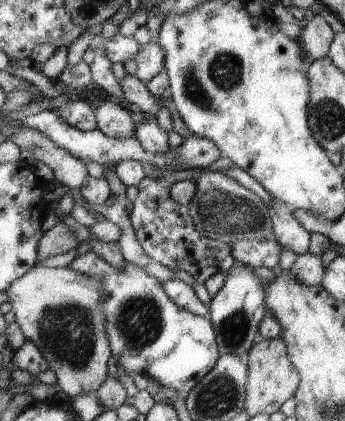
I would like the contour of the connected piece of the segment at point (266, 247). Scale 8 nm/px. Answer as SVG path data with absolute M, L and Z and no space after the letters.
M269 238L243 239L233 242L231 252L236 262L247 264L251 268L265 267L277 270L283 247Z

